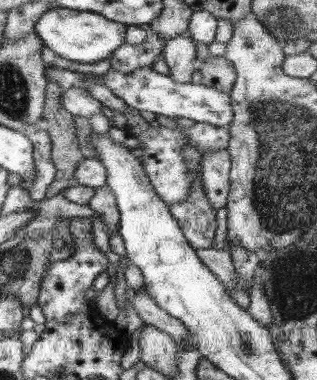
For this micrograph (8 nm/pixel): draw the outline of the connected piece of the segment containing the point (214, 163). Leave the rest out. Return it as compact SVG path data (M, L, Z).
M228 149L211 151L201 157L202 186L210 200L210 204L218 211L226 207L230 193L229 171L231 169L231 156Z

